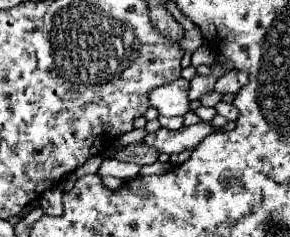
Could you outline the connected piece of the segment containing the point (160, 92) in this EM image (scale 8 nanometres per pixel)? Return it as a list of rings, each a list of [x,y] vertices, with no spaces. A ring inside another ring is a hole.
[[[179,78],[173,84],[153,88],[153,92],[149,92],[149,104],[159,112],[159,116],[183,116],[189,112],[187,90],[189,82]]]

